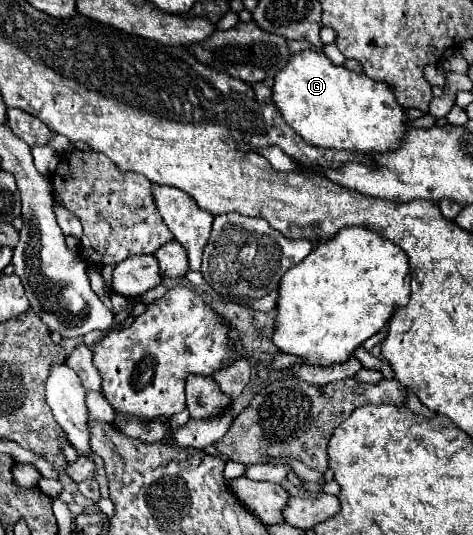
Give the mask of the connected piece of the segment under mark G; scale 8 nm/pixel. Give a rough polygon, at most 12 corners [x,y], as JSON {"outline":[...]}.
{"outline":[[294,53],[272,105],[324,149],[396,149],[404,109],[386,83]]}

